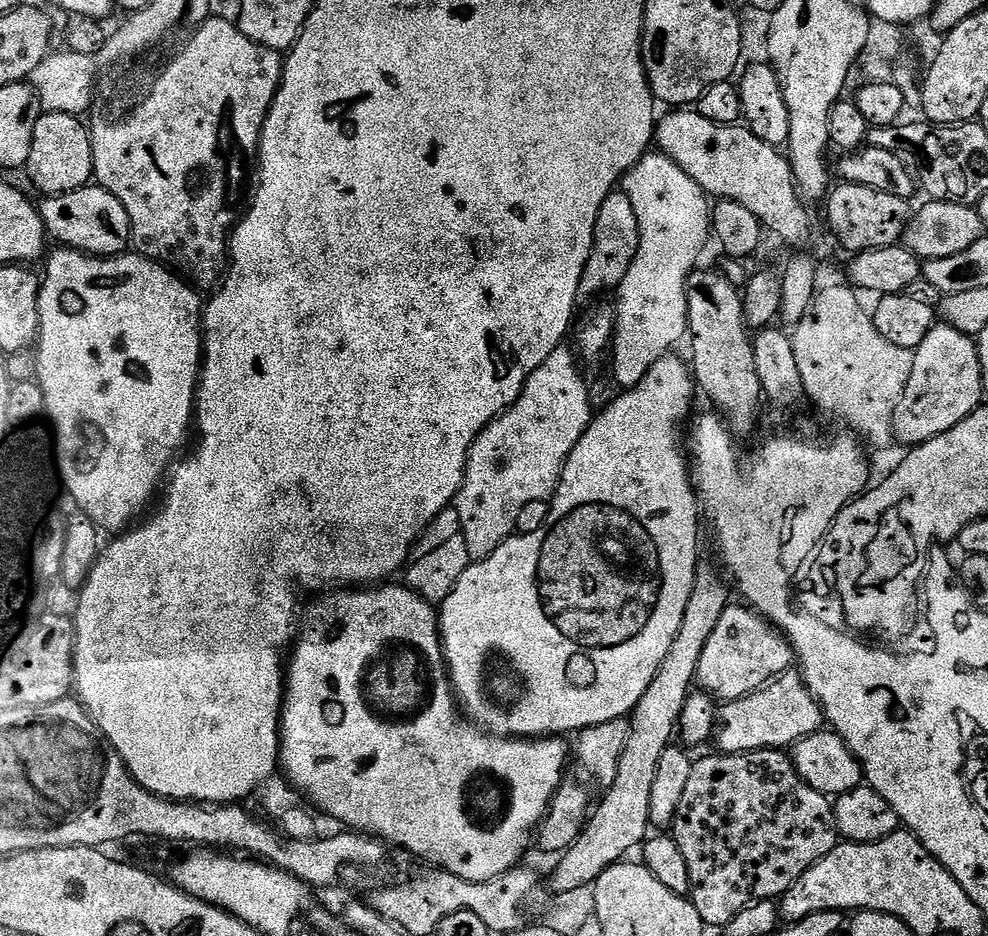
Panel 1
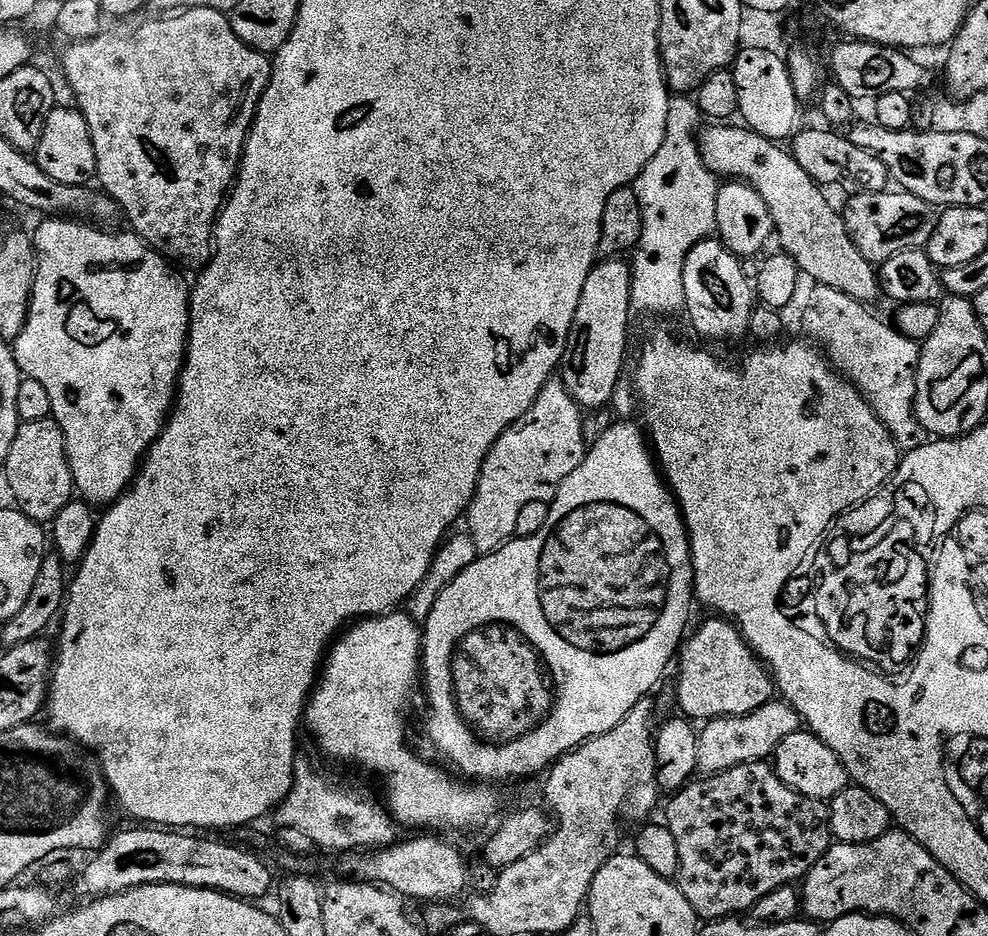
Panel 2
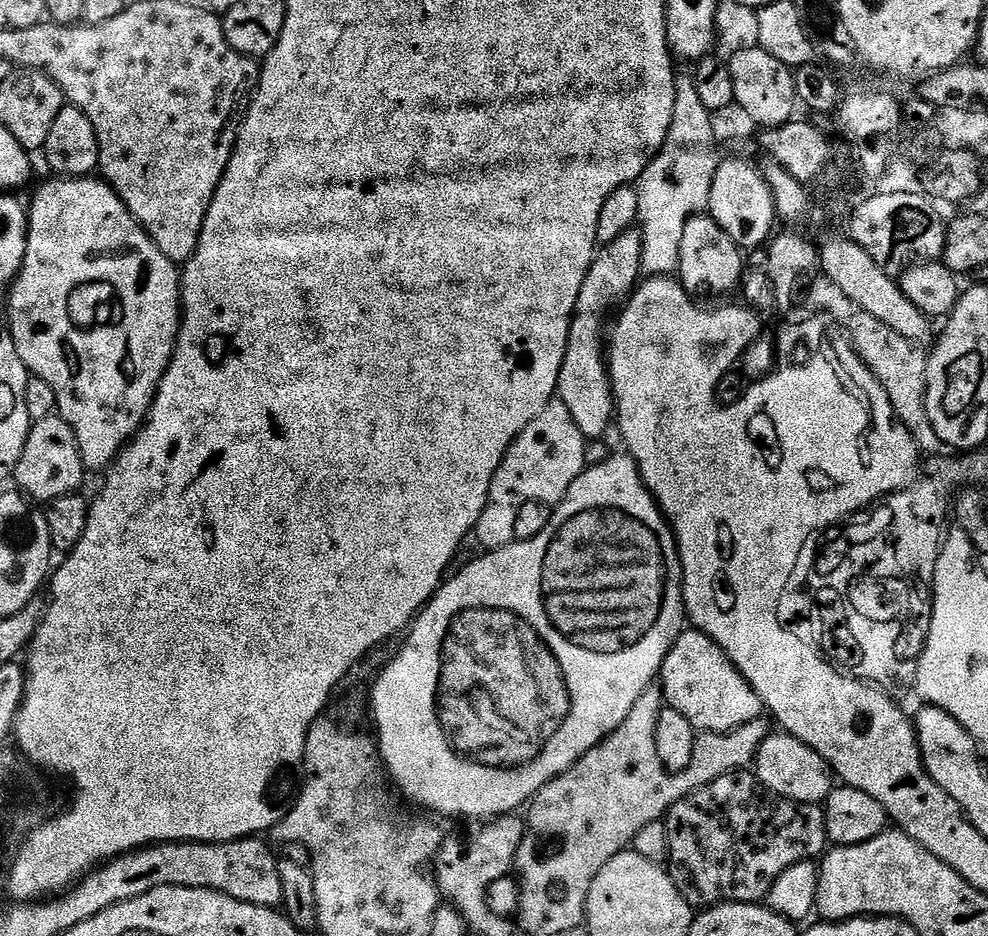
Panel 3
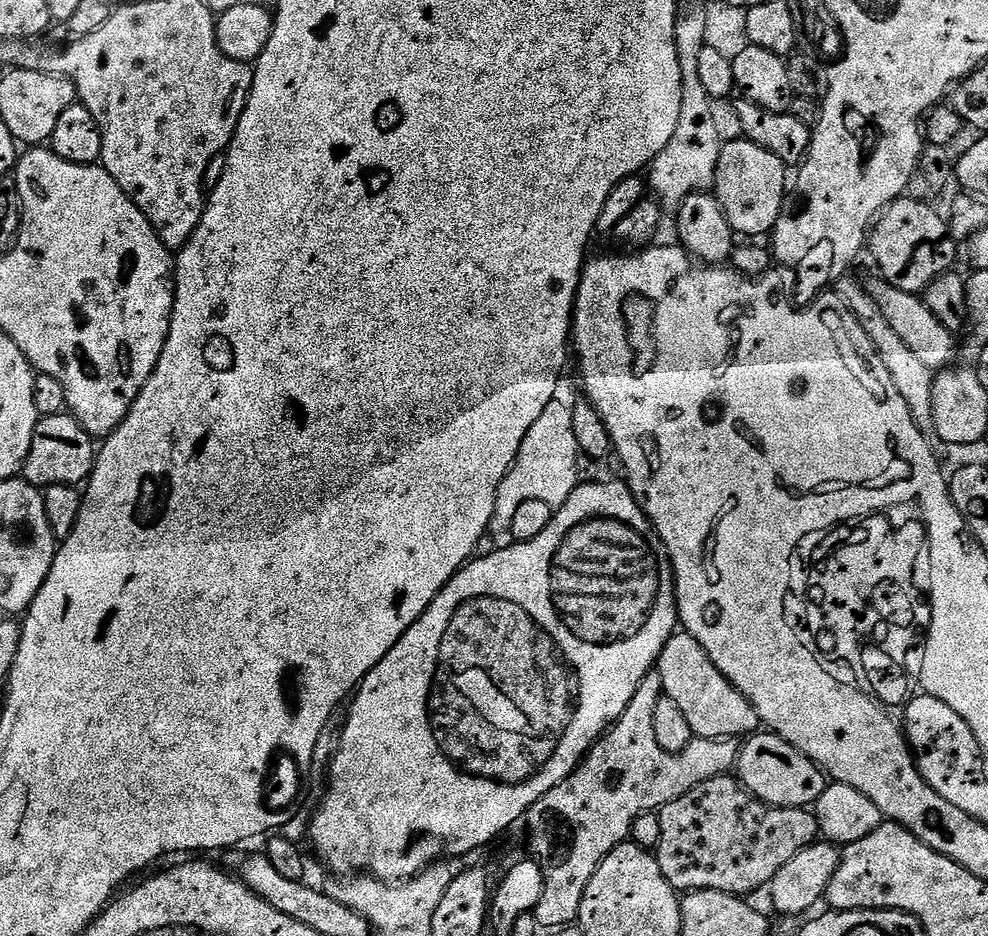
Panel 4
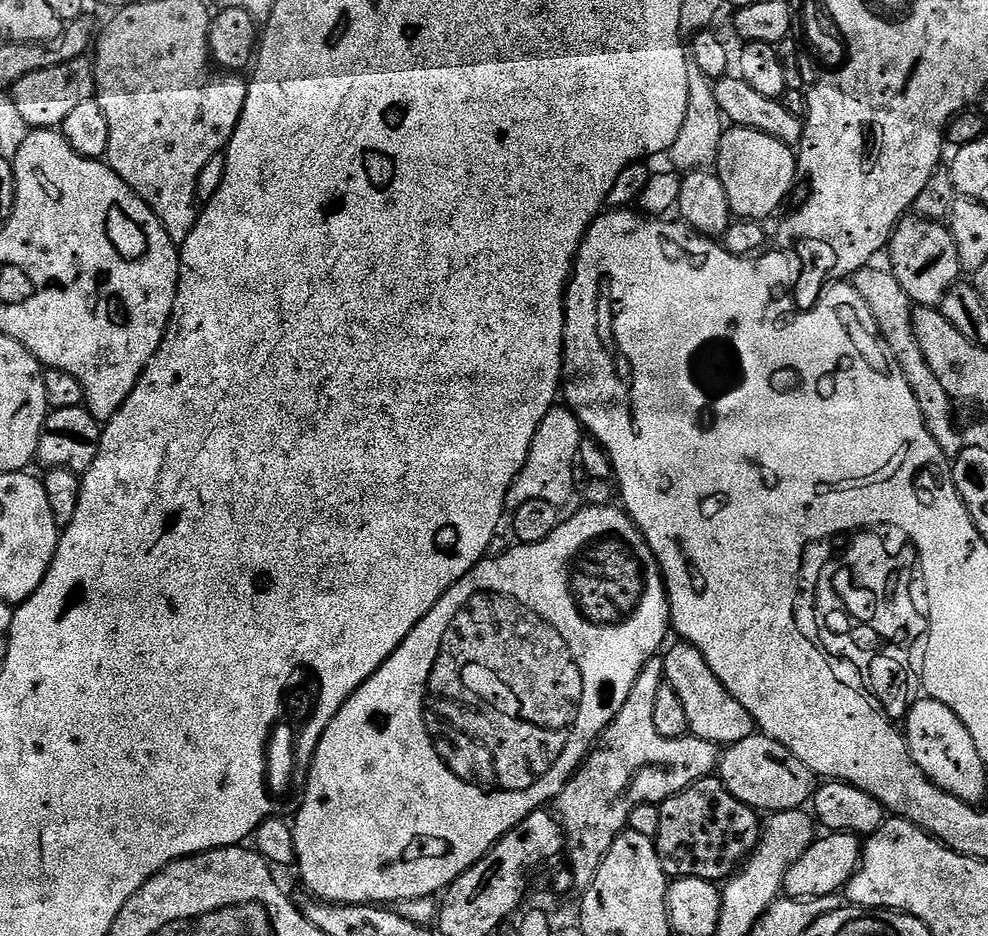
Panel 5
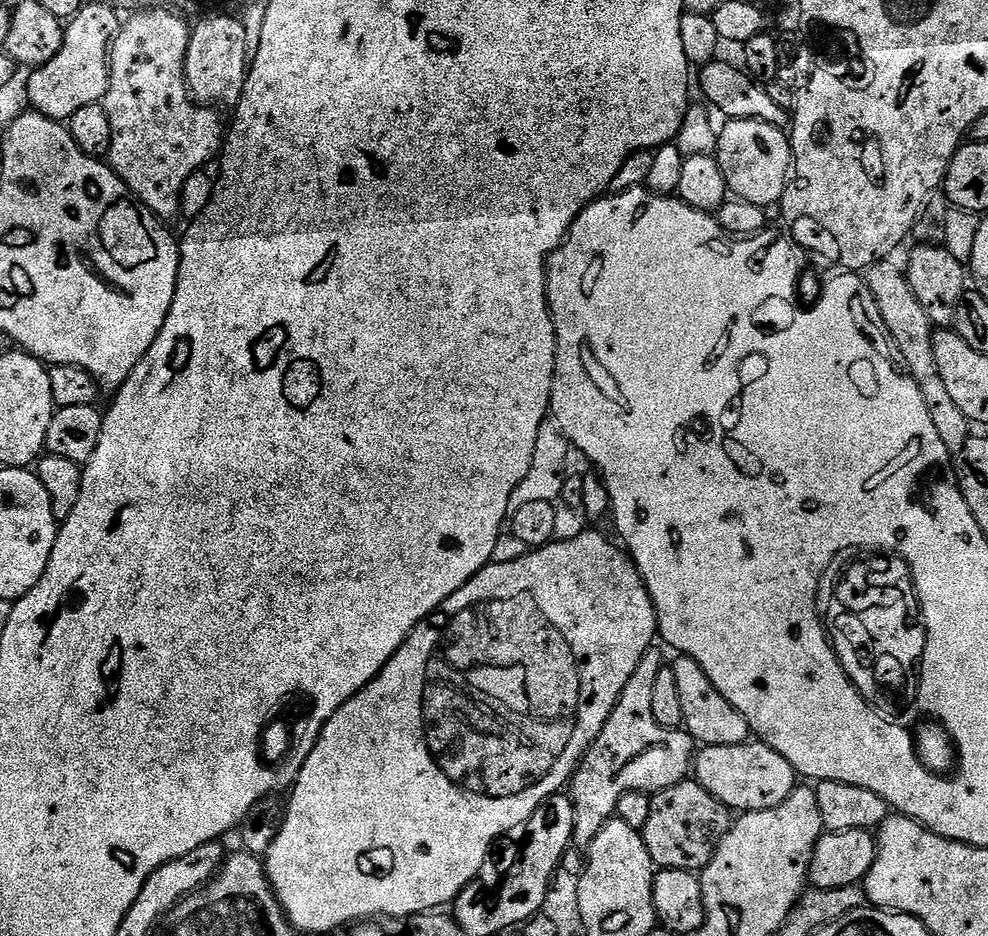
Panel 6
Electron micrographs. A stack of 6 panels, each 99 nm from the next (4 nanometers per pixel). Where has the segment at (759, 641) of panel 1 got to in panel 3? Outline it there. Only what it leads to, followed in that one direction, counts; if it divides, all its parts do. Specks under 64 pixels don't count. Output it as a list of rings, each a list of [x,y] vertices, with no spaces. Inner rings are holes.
[[[685,630],[674,642],[670,654],[666,654],[666,662],[660,667],[658,684],[664,687],[664,701],[667,707],[678,710],[689,720],[690,726],[702,732],[729,732],[738,726],[746,726],[746,722],[754,722],[765,715],[766,709],[762,698],[746,682],[746,678],[730,662],[730,658],[706,634],[695,630]]]

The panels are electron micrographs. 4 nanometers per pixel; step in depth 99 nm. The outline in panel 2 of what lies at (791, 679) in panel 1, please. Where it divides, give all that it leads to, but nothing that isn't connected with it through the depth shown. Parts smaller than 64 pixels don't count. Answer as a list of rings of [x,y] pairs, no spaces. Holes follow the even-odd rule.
[[[780,698],[769,700],[766,706],[758,706],[758,710],[745,716],[719,716],[699,729],[700,757],[696,767],[704,776],[713,776],[734,766],[767,761],[782,741],[790,738],[790,734],[801,731],[801,728],[800,715]]]

